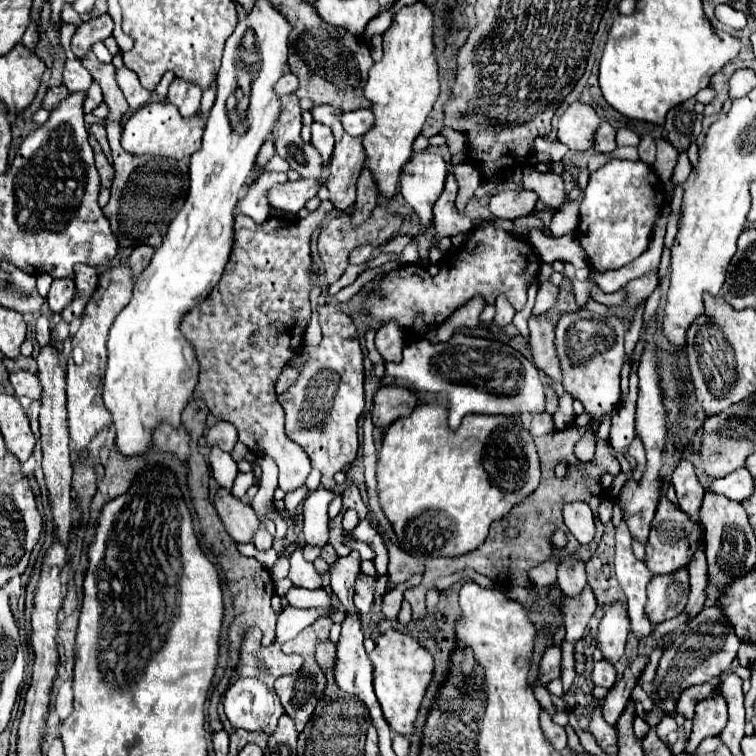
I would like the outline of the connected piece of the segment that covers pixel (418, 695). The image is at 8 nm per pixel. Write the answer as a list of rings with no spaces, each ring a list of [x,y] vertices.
[[[387,629],[383,637],[377,639],[375,649],[369,653],[369,659],[375,665],[375,695],[383,709],[383,717],[395,733],[411,735],[415,731],[415,721],[427,691],[427,685],[433,679],[433,657],[407,633]]]

